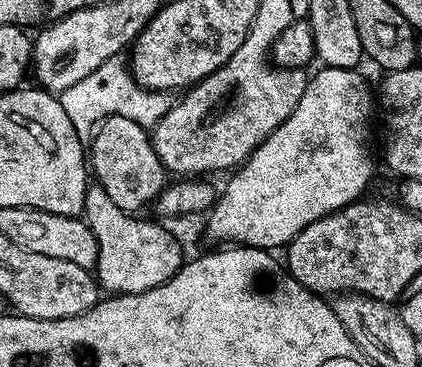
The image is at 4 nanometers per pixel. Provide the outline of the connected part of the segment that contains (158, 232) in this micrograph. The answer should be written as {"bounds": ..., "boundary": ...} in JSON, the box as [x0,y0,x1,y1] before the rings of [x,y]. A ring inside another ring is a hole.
{"bounds":[81,183,185,295],"boundary":[[[97,183],[88,184],[81,217],[96,237],[99,250],[97,251],[97,261],[93,273],[99,282],[100,290],[106,291],[108,294],[128,293],[129,295],[137,295],[145,291],[153,291],[153,287],[161,287],[185,263],[183,249],[179,246],[178,239],[165,226],[158,225],[158,223],[163,223],[158,220],[155,220],[156,222],[146,221],[143,215],[126,213],[124,209],[117,207],[117,203],[113,203],[113,199],[109,199],[105,187],[101,187]]]}

